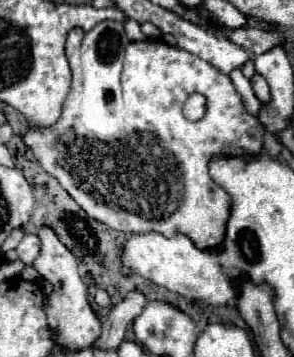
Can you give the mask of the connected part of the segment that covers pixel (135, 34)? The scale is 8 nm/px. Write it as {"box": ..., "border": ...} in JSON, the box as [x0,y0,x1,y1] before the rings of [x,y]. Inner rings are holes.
{"box":[124,18,147,41],"border":[[[127,18],[124,22],[124,31],[131,41],[144,41],[147,39],[141,31],[140,24],[130,18]]]}

